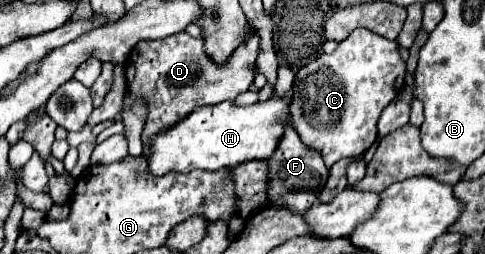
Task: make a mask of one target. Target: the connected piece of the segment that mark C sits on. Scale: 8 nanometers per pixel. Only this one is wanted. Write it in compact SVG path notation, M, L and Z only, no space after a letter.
M368 29L354 31L334 53L320 55L296 73L292 89L294 129L310 149L318 149L326 167L342 157L364 153L378 137L378 117L396 99L396 85L404 85L406 63L398 55L398 43L378 37Z

